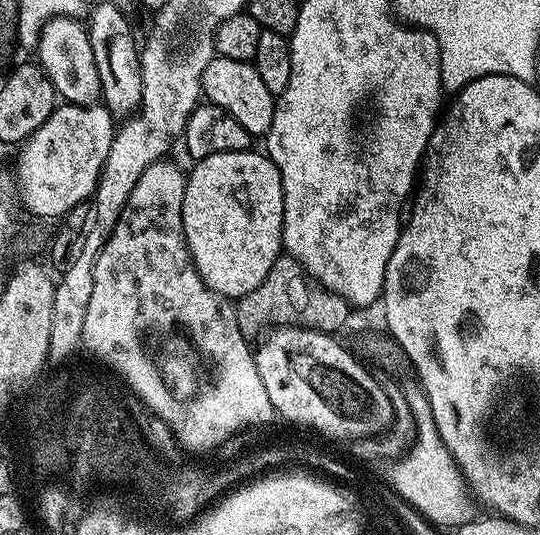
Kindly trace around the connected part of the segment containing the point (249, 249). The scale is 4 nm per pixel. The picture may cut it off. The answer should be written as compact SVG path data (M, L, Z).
M256 149L246 151L235 151L234 153L214 153L214 157L206 157L195 164L191 172L187 172L184 180L184 197L182 199L182 221L184 225L184 236L188 241L188 248L192 253L192 259L196 262L196 272L202 277L202 281L217 295L228 301L239 301L245 295L249 295L270 273L270 265L282 254L284 241L284 194L282 193L282 177L274 165L274 161L267 154L256 152Z

